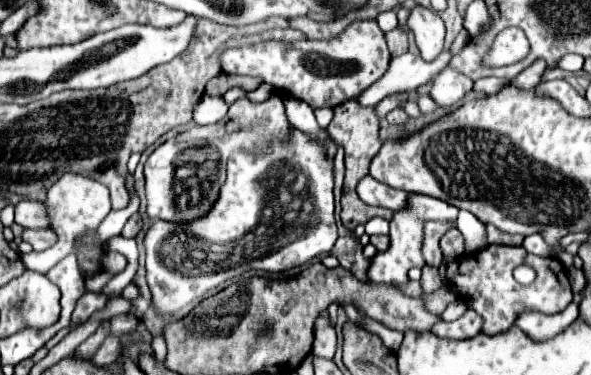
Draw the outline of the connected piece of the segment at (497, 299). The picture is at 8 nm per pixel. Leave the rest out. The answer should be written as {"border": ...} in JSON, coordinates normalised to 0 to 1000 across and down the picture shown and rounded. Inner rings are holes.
{"border":[[[822,656],[819,667],[785,683],[775,693],[775,720],[761,741],[761,763],[775,773],[782,800],[795,805],[795,821],[819,853],[816,891],[846,891],[860,880],[880,832],[917,832],[944,837],[968,800],[968,768],[958,715],[941,688],[917,688],[890,672],[883,656]],[[876,704],[893,704],[907,720],[907,747],[883,763],[870,747],[866,715]]]}

